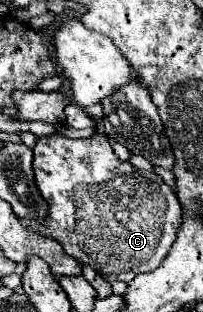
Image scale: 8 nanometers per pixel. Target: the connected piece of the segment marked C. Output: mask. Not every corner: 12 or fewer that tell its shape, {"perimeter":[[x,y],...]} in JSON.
{"perimeter":[[102,132],[44,136],[26,230],[108,282],[170,252],[182,206]]}

